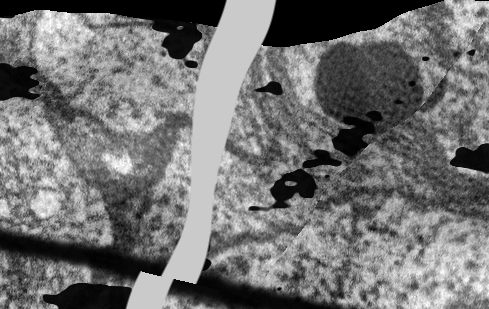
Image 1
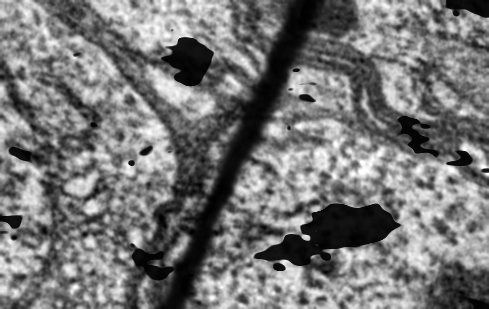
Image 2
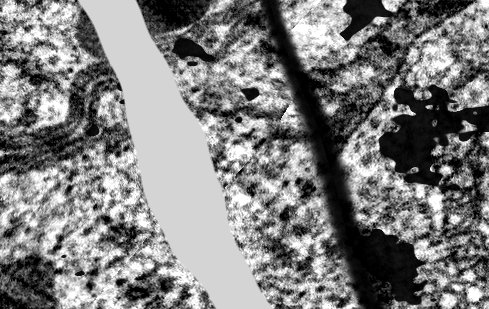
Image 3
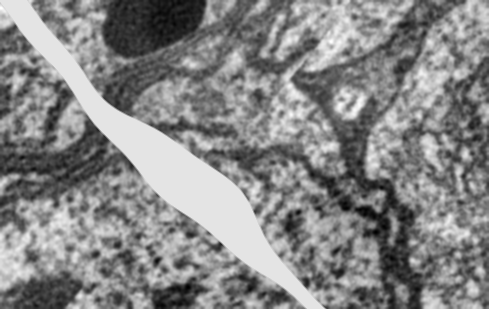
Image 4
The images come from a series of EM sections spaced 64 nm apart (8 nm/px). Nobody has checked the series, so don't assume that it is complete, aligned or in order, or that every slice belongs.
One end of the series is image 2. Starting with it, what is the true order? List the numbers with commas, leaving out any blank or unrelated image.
2, 3, 4, 1

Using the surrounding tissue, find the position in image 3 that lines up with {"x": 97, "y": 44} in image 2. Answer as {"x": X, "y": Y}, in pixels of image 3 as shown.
{"x": 427, "y": 34}

